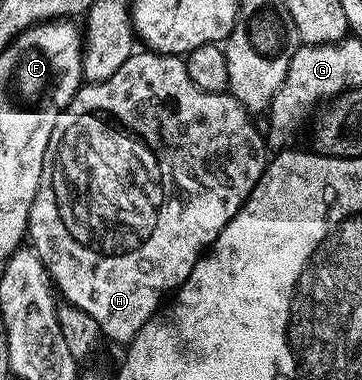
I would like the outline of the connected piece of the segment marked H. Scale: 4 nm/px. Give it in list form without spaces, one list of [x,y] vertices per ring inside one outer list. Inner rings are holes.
[[[134,52],[115,76],[82,85],[71,104],[61,110],[61,115],[55,120],[55,128],[51,128],[51,140],[43,156],[43,172],[31,204],[27,238],[31,248],[41,257],[60,297],[68,305],[87,312],[87,316],[99,324],[106,339],[122,344],[132,342],[143,324],[151,321],[166,299],[189,279],[191,268],[195,268],[197,261],[212,247],[221,229],[240,212],[241,205],[251,196],[267,165],[266,139],[252,121],[256,122],[249,111],[233,99],[232,94],[212,94],[195,88],[195,84],[191,84],[191,76],[187,76],[184,57],[152,52]]]

